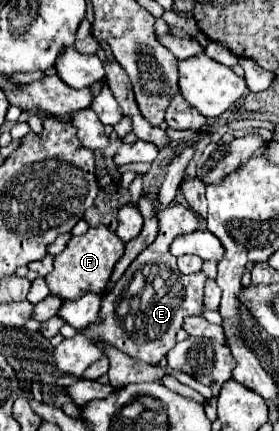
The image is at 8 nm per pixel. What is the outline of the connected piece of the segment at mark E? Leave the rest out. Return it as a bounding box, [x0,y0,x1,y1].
[54,195,206,377]

